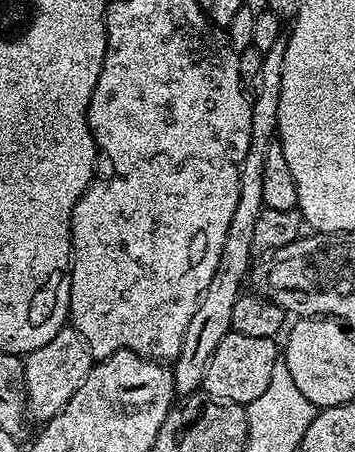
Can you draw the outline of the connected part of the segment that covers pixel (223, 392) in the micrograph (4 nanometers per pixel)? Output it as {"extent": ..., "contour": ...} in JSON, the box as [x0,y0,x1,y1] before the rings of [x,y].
{"extent":[201,332,281,406],"contour":[[[229,332],[221,343],[217,343],[217,351],[213,351],[213,359],[209,359],[209,367],[205,371],[205,379],[201,386],[202,392],[208,393],[211,397],[219,401],[232,401],[241,406],[248,406],[257,395],[265,392],[265,387],[269,387],[269,379],[273,379],[273,367],[281,360],[281,349],[277,346],[276,338],[266,337],[265,339],[256,339],[254,335],[241,335],[237,332]]]}

